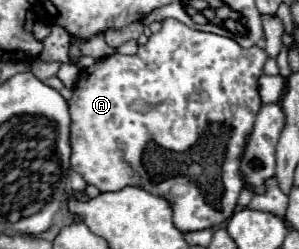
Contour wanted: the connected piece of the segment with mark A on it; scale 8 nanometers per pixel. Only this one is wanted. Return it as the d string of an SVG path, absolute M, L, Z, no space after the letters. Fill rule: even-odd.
M172 18L164 20L162 30L152 34L148 44L140 46L136 56L112 54L82 70L72 100L68 102L72 118L72 168L100 192L120 190L132 184L166 198L174 210L174 224L182 232L204 230L226 222L236 210L238 194L244 188L240 160L254 118L262 106L258 96L258 76L262 74L266 60L266 52L258 46L242 48L232 38L198 32ZM126 130L150 130L154 138L162 138L162 146L172 154L166 168L152 166L152 176L134 174L126 158L122 158L122 138L126 138Z

